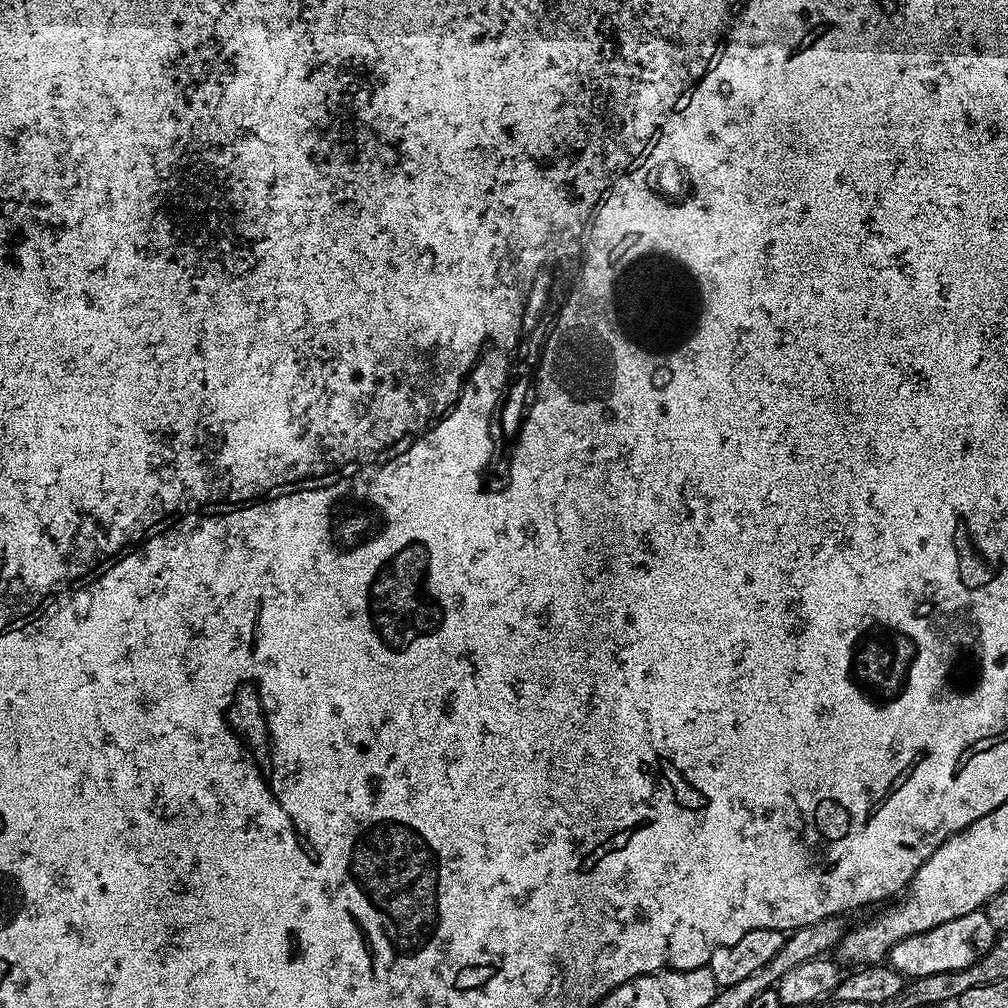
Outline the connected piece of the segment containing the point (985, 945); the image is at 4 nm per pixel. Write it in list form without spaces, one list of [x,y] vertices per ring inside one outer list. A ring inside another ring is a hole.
[[[987,911],[962,914],[962,918],[954,918],[950,922],[942,922],[942,926],[934,926],[934,930],[902,938],[902,942],[890,949],[886,960],[891,968],[898,970],[905,978],[962,970],[981,960],[996,945],[997,935],[998,930],[990,922]]]

